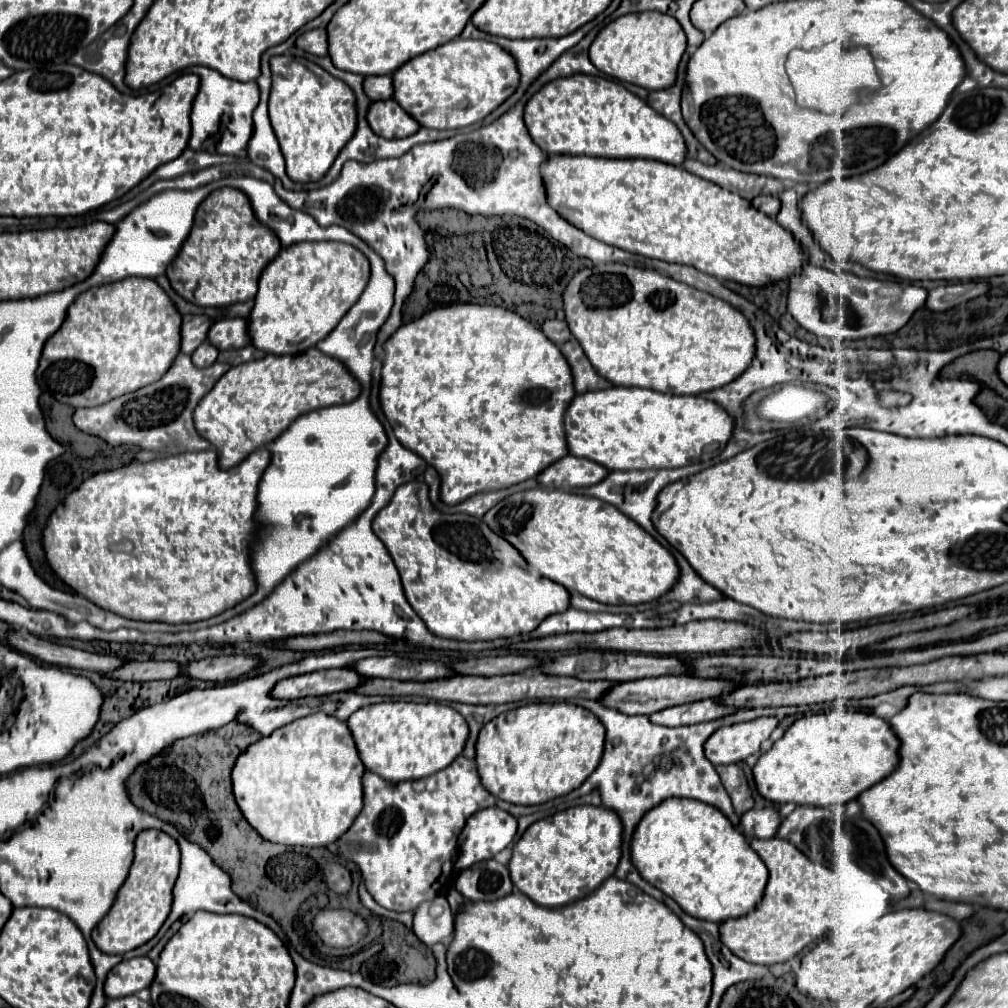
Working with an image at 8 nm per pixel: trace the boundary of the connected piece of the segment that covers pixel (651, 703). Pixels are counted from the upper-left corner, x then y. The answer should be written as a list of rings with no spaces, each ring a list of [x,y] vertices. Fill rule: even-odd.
[[[660,675],[660,677],[650,677],[650,679],[646,677],[646,679],[628,681],[628,683],[626,681],[618,683],[616,689],[612,689],[612,693],[608,693],[608,697],[604,697],[604,701],[600,701],[600,703],[608,705],[610,709],[614,707],[616,711],[626,713],[626,715],[650,715],[650,713],[656,713],[666,707],[716,697],[720,693],[732,691],[732,689],[734,689],[734,685],[730,681],[698,679],[698,677],[690,677],[690,675]]]

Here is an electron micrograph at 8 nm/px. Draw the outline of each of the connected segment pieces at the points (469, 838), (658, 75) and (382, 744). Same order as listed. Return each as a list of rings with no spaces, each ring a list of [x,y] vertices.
[[[498,807],[474,813],[460,833],[458,859],[454,863],[454,869],[462,871],[472,867],[474,863],[492,859],[512,843],[516,827],[516,819]]]
[[[658,11],[628,13],[608,23],[592,41],[588,53],[590,61],[606,75],[618,81],[640,85],[648,91],[666,89],[676,81],[676,69],[686,49],[686,35],[680,23]]]
[[[386,701],[352,713],[346,721],[364,767],[386,781],[414,781],[448,767],[464,749],[468,725],[464,717],[438,702]]]

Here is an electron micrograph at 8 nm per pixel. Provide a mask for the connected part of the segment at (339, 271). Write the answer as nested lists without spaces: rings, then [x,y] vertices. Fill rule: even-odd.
[[[296,243],[282,249],[274,261],[262,271],[258,281],[258,293],[254,297],[254,307],[248,315],[248,335],[250,345],[270,353],[270,355],[298,355],[318,341],[322,341],[346,315],[346,311],[358,301],[370,277],[368,259],[346,243]]]

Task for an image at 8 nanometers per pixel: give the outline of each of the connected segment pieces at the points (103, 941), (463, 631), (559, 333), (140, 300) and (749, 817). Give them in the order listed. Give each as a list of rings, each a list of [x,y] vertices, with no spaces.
[[[156,829],[138,833],[130,873],[120,887],[110,911],[96,925],[96,929],[92,929],[92,941],[100,951],[110,955],[122,955],[144,945],[158,933],[172,907],[172,887],[178,877],[178,867],[180,849],[170,835]]]
[[[410,481],[400,485],[390,503],[374,517],[372,529],[394,559],[408,603],[438,637],[460,641],[488,641],[498,637],[508,639],[520,633],[530,633],[540,621],[544,621],[544,617],[560,613],[568,607],[568,591],[558,583],[528,571],[522,555],[506,539],[490,531],[482,519],[462,513],[446,515],[436,511],[428,499],[426,483]]]
[[[544,321],[542,323],[542,333],[554,343],[554,345],[562,345],[564,341],[570,339],[570,331],[568,331],[568,325],[564,321]]]
[[[128,277],[124,281],[88,289],[72,301],[64,325],[60,325],[60,329],[48,339],[48,345],[44,345],[44,353],[40,355],[40,365],[36,369],[36,381],[42,391],[66,405],[102,405],[114,397],[130,393],[132,389],[158,381],[168,371],[180,351],[180,321],[182,315],[152,279]]]
[[[764,807],[764,809],[750,809],[740,817],[742,833],[746,839],[758,837],[758,839],[770,839],[776,835],[782,819],[774,807]]]

